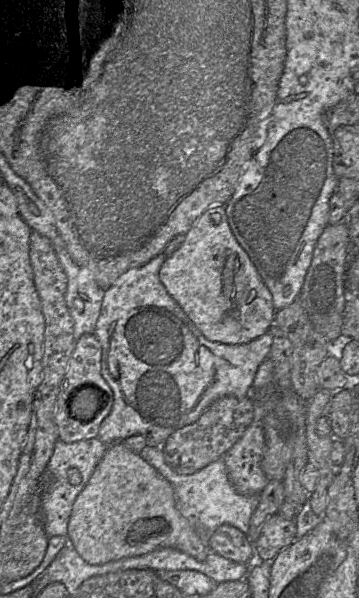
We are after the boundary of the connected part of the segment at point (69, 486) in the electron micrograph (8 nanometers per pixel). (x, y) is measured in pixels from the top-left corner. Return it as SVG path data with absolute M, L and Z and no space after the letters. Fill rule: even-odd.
M98 437L72 443L57 441L38 489L40 515L49 538L67 536L73 504L103 458L107 445Z

